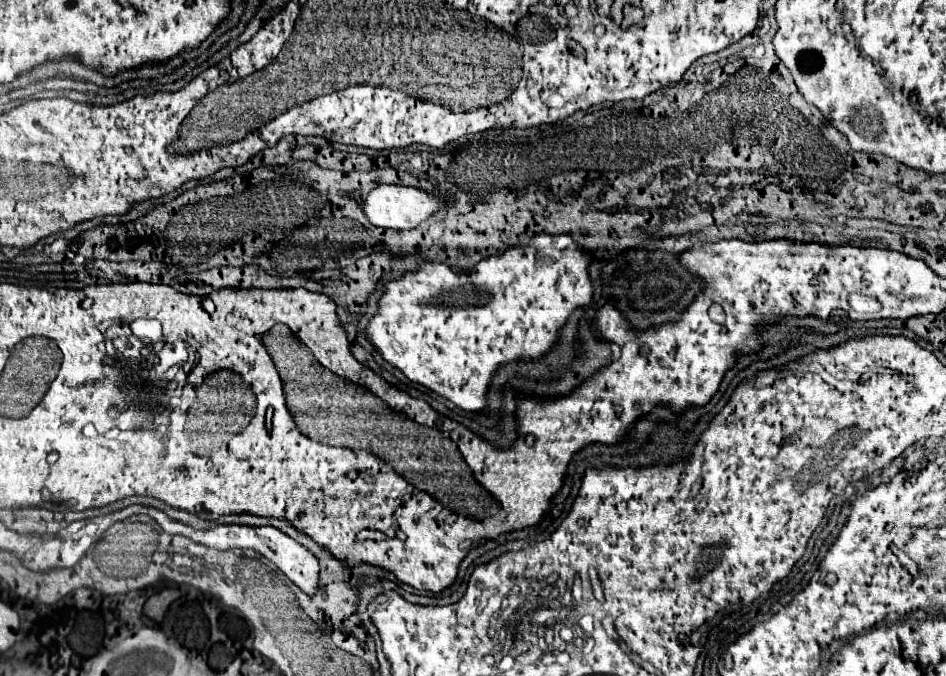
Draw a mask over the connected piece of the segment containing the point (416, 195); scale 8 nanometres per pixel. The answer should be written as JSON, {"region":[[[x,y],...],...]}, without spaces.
{"region":[[[378,185],[374,191],[364,201],[364,215],[374,227],[384,227],[384,229],[414,229],[430,213],[438,211],[438,205],[442,205],[440,195],[430,195],[424,193],[422,189],[414,187],[400,187],[400,185]]]}

